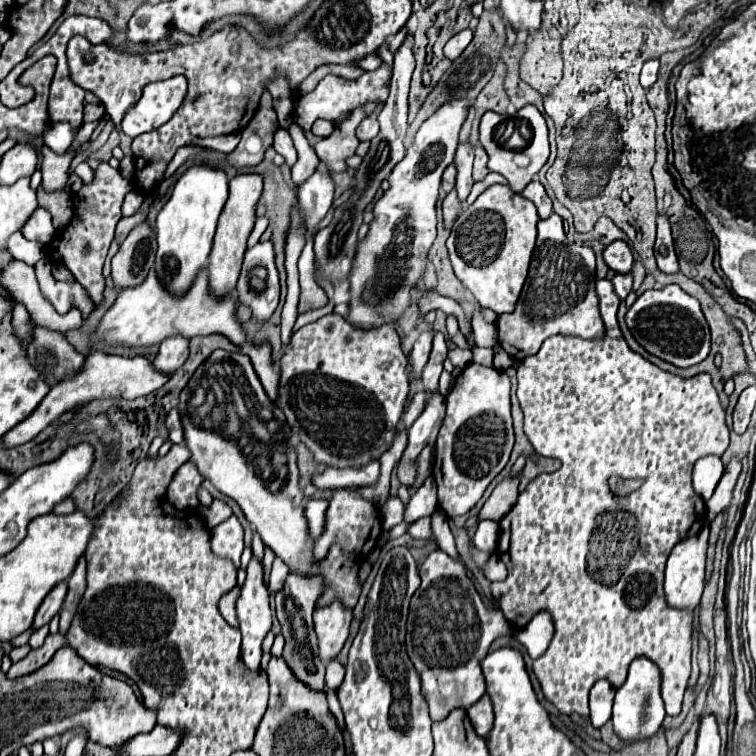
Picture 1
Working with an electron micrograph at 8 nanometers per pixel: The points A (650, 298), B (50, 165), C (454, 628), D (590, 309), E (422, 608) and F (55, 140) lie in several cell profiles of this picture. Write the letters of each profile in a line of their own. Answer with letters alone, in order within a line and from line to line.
A
B
C E
D
F

